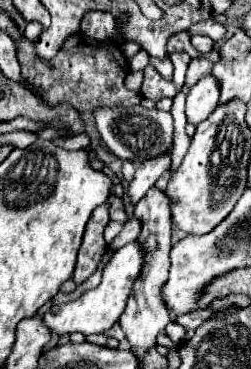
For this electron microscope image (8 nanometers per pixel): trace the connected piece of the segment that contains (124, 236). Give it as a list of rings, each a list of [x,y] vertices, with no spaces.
[[[132,217],[126,225],[124,225],[124,229],[120,231],[120,235],[108,245],[110,249],[120,249],[120,247],[124,247],[126,243],[130,243],[130,241],[136,241],[138,239],[138,235],[140,235],[140,229],[142,229],[142,223],[140,223],[140,219],[138,217]]]

